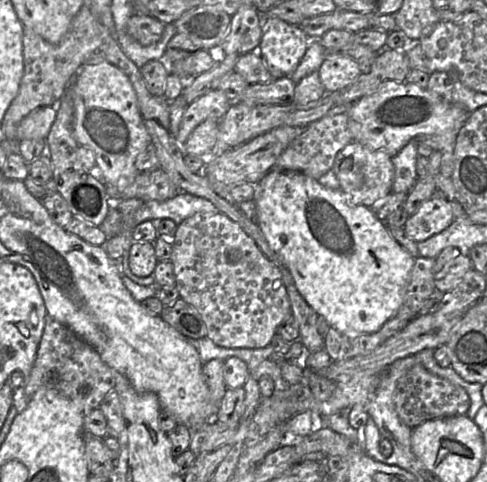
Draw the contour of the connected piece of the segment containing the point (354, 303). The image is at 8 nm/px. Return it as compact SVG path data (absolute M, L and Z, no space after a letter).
M271 170L255 185L253 200L256 223L269 247L290 271L303 299L330 327L348 336L371 334L397 313L415 258L391 236L387 225L369 207L353 204L341 189L326 188L302 173L281 170Z

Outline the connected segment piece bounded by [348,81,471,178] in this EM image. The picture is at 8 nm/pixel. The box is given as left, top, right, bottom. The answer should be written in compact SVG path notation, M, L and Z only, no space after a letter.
M385 81L373 94L360 98L350 106L348 128L354 142L371 150L385 152L391 157L416 136L441 136L444 138L444 147L440 151L440 173L452 178L456 140L470 114L462 105L448 102L416 84Z

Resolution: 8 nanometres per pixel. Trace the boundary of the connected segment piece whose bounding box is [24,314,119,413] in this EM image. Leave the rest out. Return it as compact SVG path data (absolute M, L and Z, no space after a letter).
M47 314L43 335L24 391L30 398L39 389L55 390L70 399L84 413L89 413L99 408L106 394L114 390L118 373L102 361L93 347Z

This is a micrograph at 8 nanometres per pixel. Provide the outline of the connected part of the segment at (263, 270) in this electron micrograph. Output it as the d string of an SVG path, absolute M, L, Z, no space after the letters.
M221 212L196 213L177 225L170 240L170 261L179 297L199 312L207 328L206 337L218 346L232 349L271 345L277 327L291 313L290 301L279 267L262 253L239 224Z

